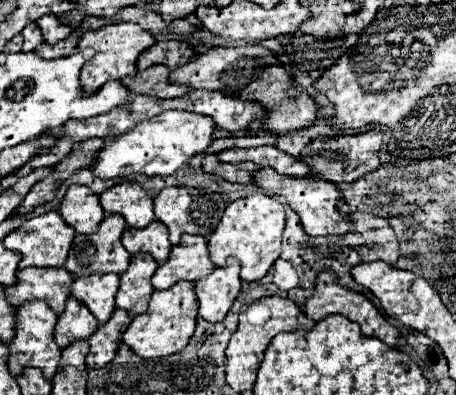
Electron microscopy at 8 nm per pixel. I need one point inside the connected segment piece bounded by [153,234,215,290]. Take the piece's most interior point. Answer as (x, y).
(189, 260)

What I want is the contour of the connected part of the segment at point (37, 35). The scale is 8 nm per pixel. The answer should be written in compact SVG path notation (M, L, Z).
M31 22L31 24L27 24L25 26L25 30L21 32L23 34L23 38L25 38L25 42L23 42L23 50L27 52L33 52L39 44L43 44L45 42L45 38L43 38L43 34L41 34L41 28L39 28L39 24L37 22Z

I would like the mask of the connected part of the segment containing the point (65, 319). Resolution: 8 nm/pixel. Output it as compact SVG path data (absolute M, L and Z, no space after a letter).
M71 296L67 300L65 312L59 316L59 322L55 326L55 342L61 348L67 348L77 340L87 340L97 328L99 322L91 316L89 308Z

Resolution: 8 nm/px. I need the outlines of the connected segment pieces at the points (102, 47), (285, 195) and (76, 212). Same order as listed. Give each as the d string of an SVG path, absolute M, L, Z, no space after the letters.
M121 22L121 24L107 24L95 32L85 32L79 40L79 50L81 48L93 48L95 56L85 64L85 68L81 70L81 88L85 88L85 92L97 92L97 88L101 88L101 84L105 84L105 80L121 80L127 76L133 76L137 72L137 56L151 48L155 42L155 38L141 30L139 24L133 22Z
M263 168L257 170L253 176L255 184L263 190L267 190L273 196L281 196L301 218L301 224L307 234L311 236L327 236L327 234L345 234L351 230L351 222L347 222L339 210L337 210L337 200L339 200L339 190L335 184L327 180L313 180L313 178L289 178L289 176L279 176L273 172L273 168Z
M71 186L61 202L61 216L67 226L71 226L77 234L93 234L105 212L99 204L99 198L87 186Z

